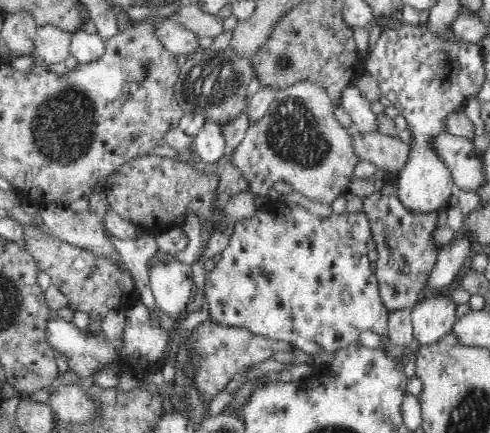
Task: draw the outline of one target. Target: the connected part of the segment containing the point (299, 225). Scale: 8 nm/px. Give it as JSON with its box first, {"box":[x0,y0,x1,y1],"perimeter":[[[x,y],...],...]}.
{"box":[205,204,389,354],"perimeter":[[[280,204],[274,212],[264,210],[254,213],[249,219],[233,221],[234,230],[228,246],[221,253],[220,262],[207,274],[205,282],[205,302],[208,302],[212,323],[222,324],[222,327],[245,328],[256,336],[282,340],[304,354],[334,352],[334,349],[349,345],[351,340],[358,340],[358,336],[366,330],[386,335],[389,311],[379,298],[379,284],[370,268],[372,258],[366,247],[372,238],[372,226],[362,209],[358,209],[358,214],[350,214],[348,210],[348,216],[342,216],[346,218],[346,262],[342,264],[332,264],[332,258],[324,258],[322,252],[316,252],[316,256],[310,252],[320,246],[328,246],[332,238],[326,238],[322,224],[316,224],[312,214],[301,206]]]}

